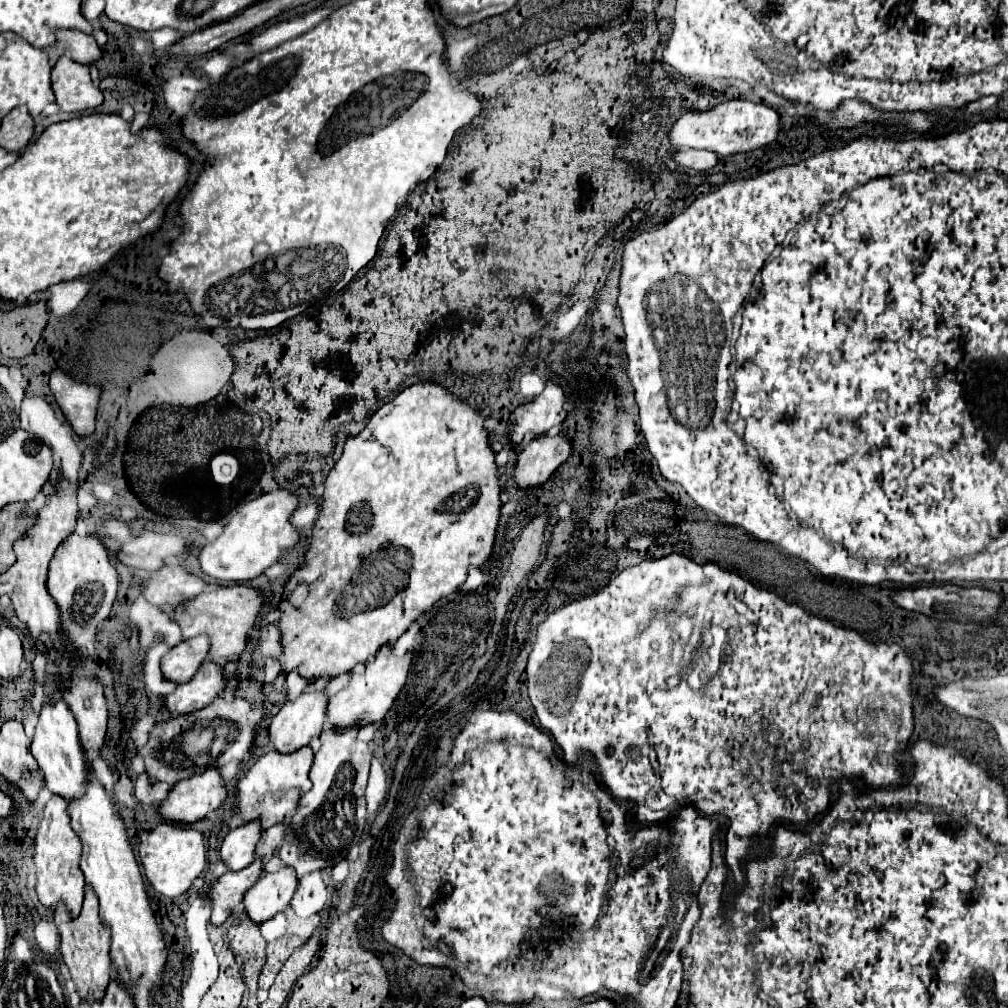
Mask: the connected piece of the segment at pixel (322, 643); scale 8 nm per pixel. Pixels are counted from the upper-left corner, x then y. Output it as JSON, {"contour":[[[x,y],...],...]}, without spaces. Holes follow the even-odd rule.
{"contour":[[[417,382],[409,388],[405,388],[395,400],[381,406],[365,426],[365,430],[357,436],[351,436],[345,442],[343,456],[335,464],[335,468],[329,472],[325,482],[325,494],[321,502],[321,514],[315,522],[313,540],[307,550],[307,564],[297,570],[283,592],[283,602],[279,604],[283,616],[277,622],[281,634],[283,634],[283,654],[277,658],[281,662],[281,670],[287,674],[293,668],[299,668],[301,676],[305,678],[319,678],[329,674],[331,678],[349,672],[355,664],[369,660],[375,656],[375,652],[383,644],[393,644],[421,614],[431,610],[435,602],[439,602],[443,596],[449,596],[451,592],[457,592],[465,580],[469,566],[481,568],[493,552],[495,534],[499,528],[501,518],[501,486],[499,486],[499,466],[495,462],[495,452],[491,448],[491,436],[485,428],[487,416],[481,414],[475,406],[467,404],[459,396],[455,396],[447,386],[437,382]],[[473,486],[479,488],[477,502],[473,502]]]}

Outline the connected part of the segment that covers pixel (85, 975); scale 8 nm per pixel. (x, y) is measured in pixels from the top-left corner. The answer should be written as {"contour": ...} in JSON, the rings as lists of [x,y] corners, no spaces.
{"contour":[[[85,888],[83,908],[81,908],[79,916],[75,916],[75,920],[71,920],[71,916],[67,916],[67,912],[63,912],[63,908],[55,908],[55,926],[61,936],[63,962],[69,968],[71,980],[75,982],[79,996],[85,998],[87,992],[91,990],[93,1000],[99,1000],[105,994],[105,988],[107,988],[109,976],[111,976],[111,958],[109,958],[111,940],[109,940],[107,924],[103,924],[103,920],[99,920],[99,900],[95,900],[95,892]]]}

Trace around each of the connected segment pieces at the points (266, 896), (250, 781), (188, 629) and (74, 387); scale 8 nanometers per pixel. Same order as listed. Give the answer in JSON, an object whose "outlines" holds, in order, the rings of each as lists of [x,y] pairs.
{"outlines":[[[[285,866],[273,874],[265,874],[245,892],[243,902],[249,918],[255,922],[265,922],[277,912],[283,912],[297,892],[297,886],[299,878],[293,868]]],[[[303,746],[293,754],[281,754],[275,750],[263,754],[237,784],[237,812],[245,814],[245,822],[261,818],[263,830],[267,830],[269,826],[279,824],[287,814],[295,812],[299,806],[299,796],[311,788],[309,770],[313,758],[315,752],[311,752],[311,746]]],[[[235,584],[235,586],[211,588],[199,594],[195,600],[189,600],[175,610],[171,608],[163,608],[163,610],[181,624],[183,638],[207,634],[211,638],[211,650],[209,650],[211,658],[233,658],[233,656],[239,656],[249,644],[251,632],[255,632],[257,618],[263,610],[263,602],[265,598],[263,598],[261,588],[249,588],[243,584]]],[[[61,370],[51,372],[49,386],[63,414],[71,422],[75,434],[79,436],[91,434],[95,430],[95,414],[101,388],[93,384],[75,382],[71,376],[67,376]]]]}

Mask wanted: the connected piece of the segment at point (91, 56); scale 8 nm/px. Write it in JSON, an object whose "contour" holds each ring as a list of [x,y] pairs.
{"contour":[[[59,30],[57,40],[65,42],[67,54],[79,64],[91,64],[103,58],[103,50],[89,34],[83,34],[77,30]]]}

